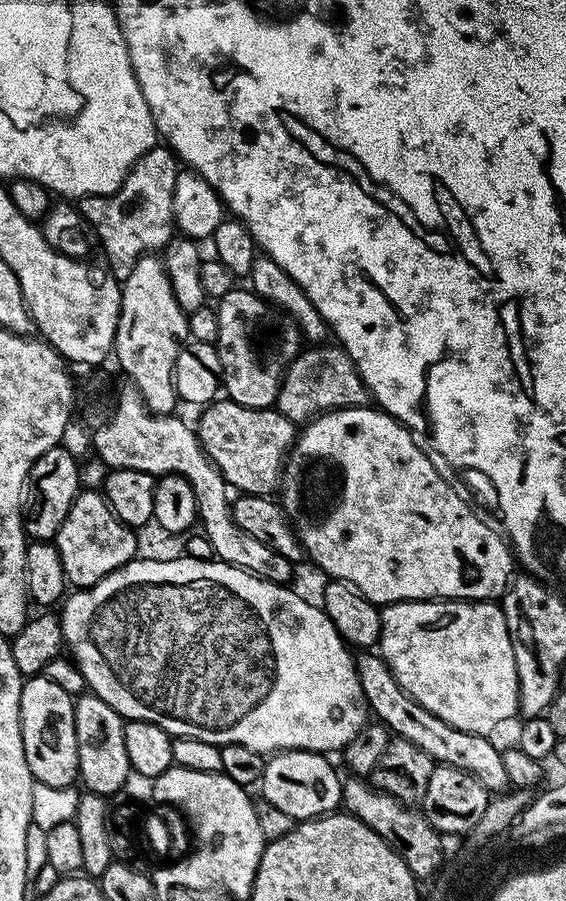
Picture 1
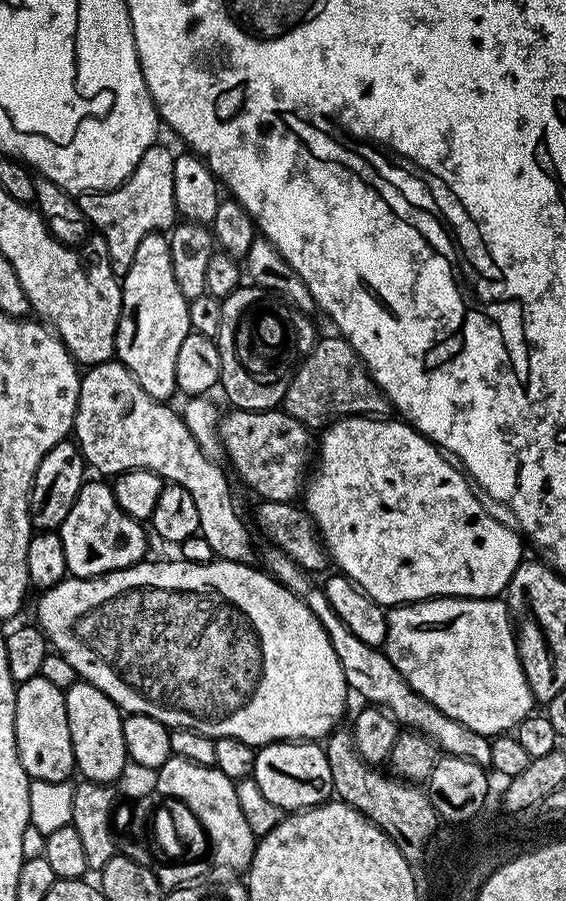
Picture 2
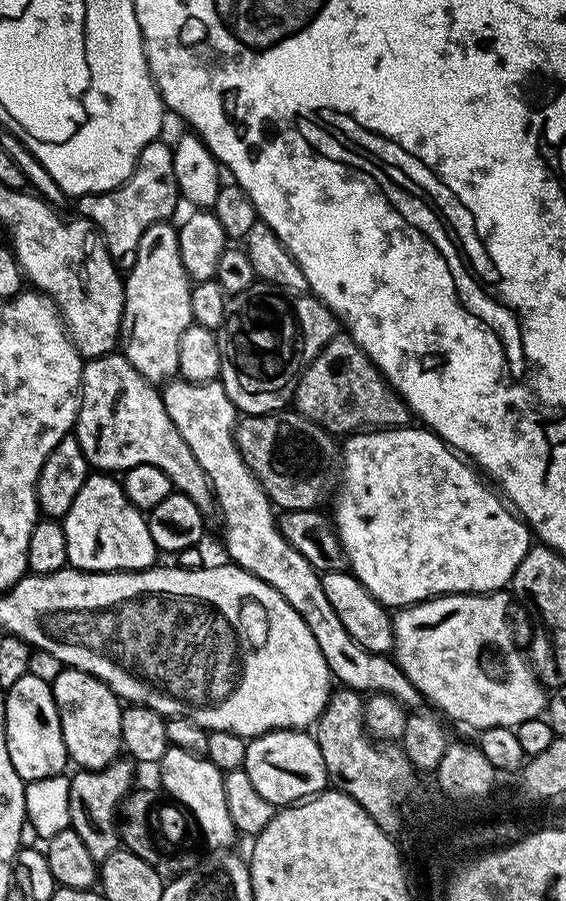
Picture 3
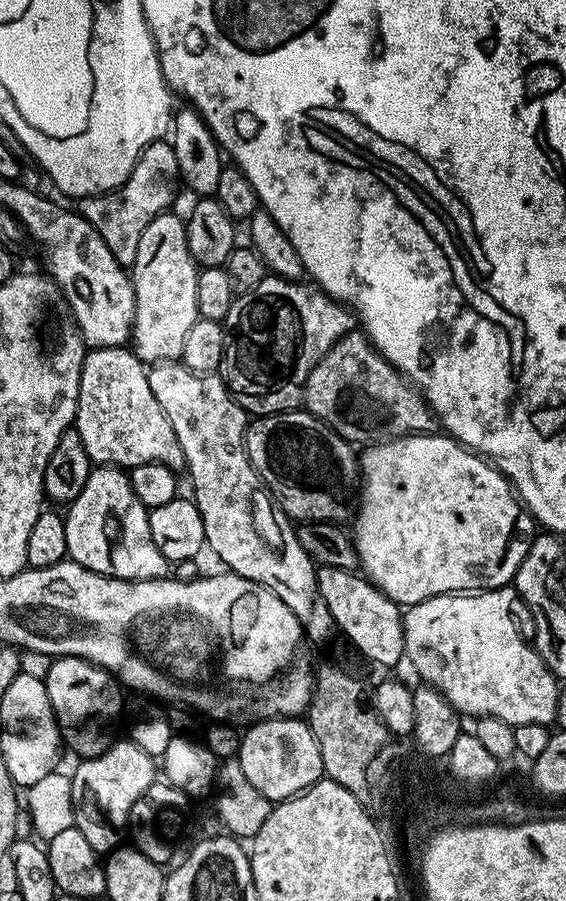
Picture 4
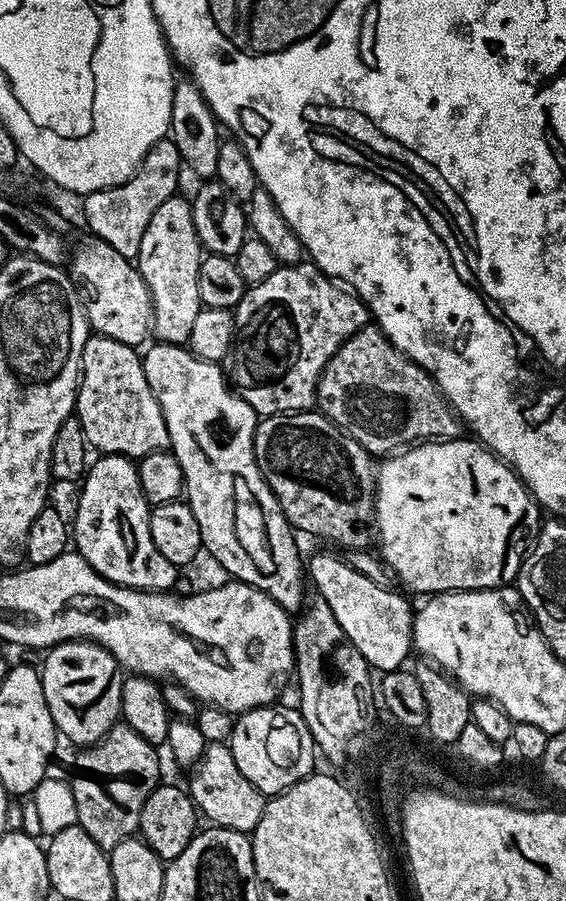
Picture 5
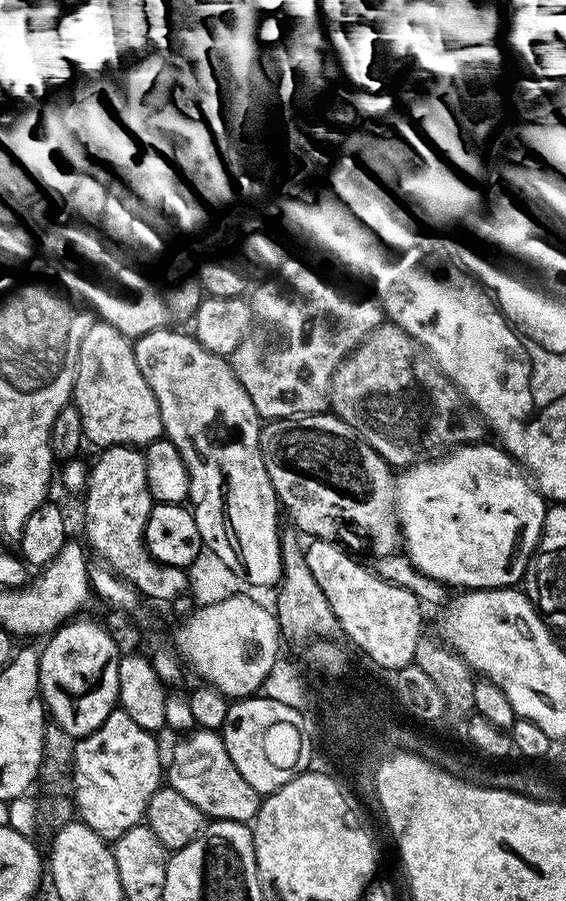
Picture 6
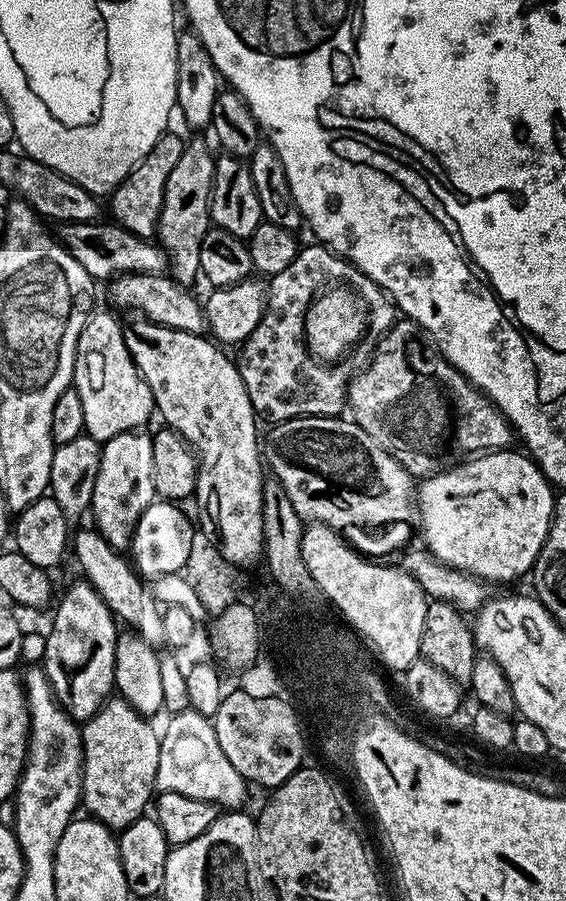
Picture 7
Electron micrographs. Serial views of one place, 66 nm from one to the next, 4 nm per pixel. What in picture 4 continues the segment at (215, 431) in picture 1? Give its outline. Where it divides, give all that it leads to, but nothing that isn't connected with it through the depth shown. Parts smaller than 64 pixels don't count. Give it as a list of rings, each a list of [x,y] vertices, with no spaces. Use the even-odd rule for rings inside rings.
[[[293,410],[291,412],[275,412],[269,416],[257,416],[249,423],[248,429],[244,431],[244,449],[254,466],[260,479],[264,481],[273,501],[278,505],[279,511],[293,522],[311,522],[314,520],[326,520],[329,522],[344,522],[344,519],[351,517],[354,512],[354,501],[358,496],[358,485],[360,482],[360,462],[358,452],[349,441],[338,435],[329,424],[324,424],[317,416],[312,416],[307,410]]]

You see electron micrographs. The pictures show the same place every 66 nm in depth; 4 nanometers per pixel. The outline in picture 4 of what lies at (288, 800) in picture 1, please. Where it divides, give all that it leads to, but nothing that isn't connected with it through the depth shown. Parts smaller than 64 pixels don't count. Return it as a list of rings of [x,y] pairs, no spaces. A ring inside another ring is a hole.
[[[290,716],[260,718],[240,737],[238,759],[242,774],[250,778],[254,790],[262,793],[267,800],[279,802],[304,792],[317,784],[324,776],[322,754],[318,754],[318,742],[303,719]]]

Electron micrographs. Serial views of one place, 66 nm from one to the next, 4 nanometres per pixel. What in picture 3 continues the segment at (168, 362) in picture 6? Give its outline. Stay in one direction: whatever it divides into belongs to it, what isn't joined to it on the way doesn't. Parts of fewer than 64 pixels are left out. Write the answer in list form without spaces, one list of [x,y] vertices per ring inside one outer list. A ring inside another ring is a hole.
[[[173,378],[163,385],[162,395],[170,422],[174,422],[178,434],[182,434],[182,442],[190,446],[190,454],[198,458],[198,466],[202,466],[212,487],[215,505],[222,512],[225,526],[222,542],[227,557],[239,568],[245,568],[250,574],[262,578],[262,582],[274,586],[274,590],[278,590],[278,594],[302,614],[333,677],[343,687],[361,694],[390,694],[390,698],[404,705],[405,709],[419,709],[422,697],[414,682],[406,678],[391,655],[366,650],[346,634],[346,626],[342,626],[338,614],[334,614],[334,606],[330,606],[326,599],[326,590],[322,590],[321,573],[315,572],[310,562],[306,562],[306,558],[282,538],[274,505],[257,482],[256,475],[246,466],[236,445],[238,413],[219,379],[195,384],[183,378]]]

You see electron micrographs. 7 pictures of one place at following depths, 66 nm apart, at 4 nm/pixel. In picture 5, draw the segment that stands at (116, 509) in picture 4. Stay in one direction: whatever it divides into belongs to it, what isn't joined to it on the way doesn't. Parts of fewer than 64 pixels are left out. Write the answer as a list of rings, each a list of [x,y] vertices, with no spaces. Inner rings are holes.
[[[101,455],[100,460],[91,461],[80,488],[80,501],[76,504],[76,521],[70,524],[70,536],[75,551],[102,578],[122,588],[139,588],[142,592],[166,592],[175,589],[177,565],[171,564],[163,554],[158,554],[154,538],[150,538],[150,505],[142,494],[138,482],[136,464],[127,456]]]

